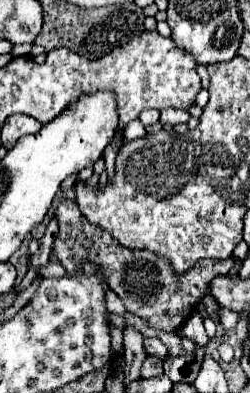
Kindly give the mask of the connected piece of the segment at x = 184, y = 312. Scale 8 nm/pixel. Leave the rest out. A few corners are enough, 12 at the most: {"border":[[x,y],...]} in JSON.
{"border":[[61,201],[53,253],[75,275],[99,265],[125,309],[177,331],[233,267],[203,259],[177,275]]}

